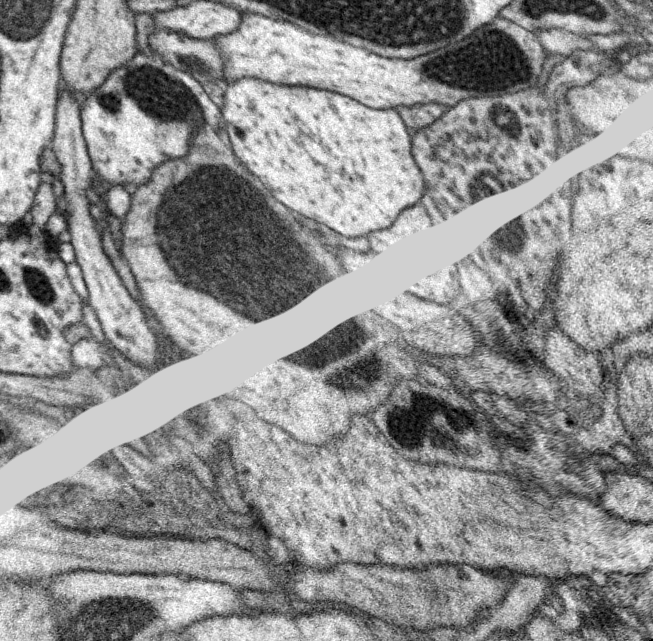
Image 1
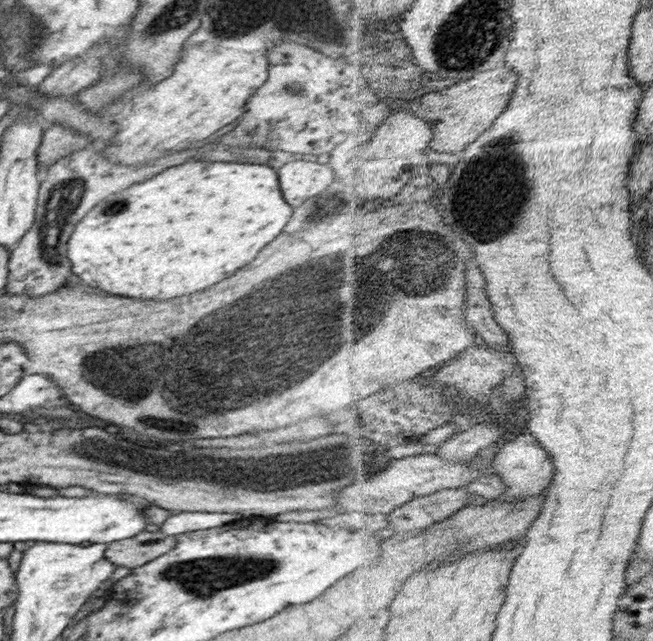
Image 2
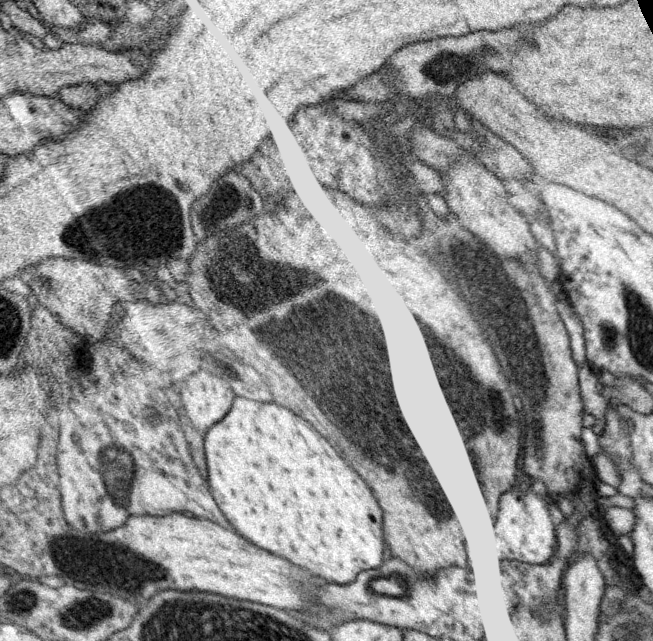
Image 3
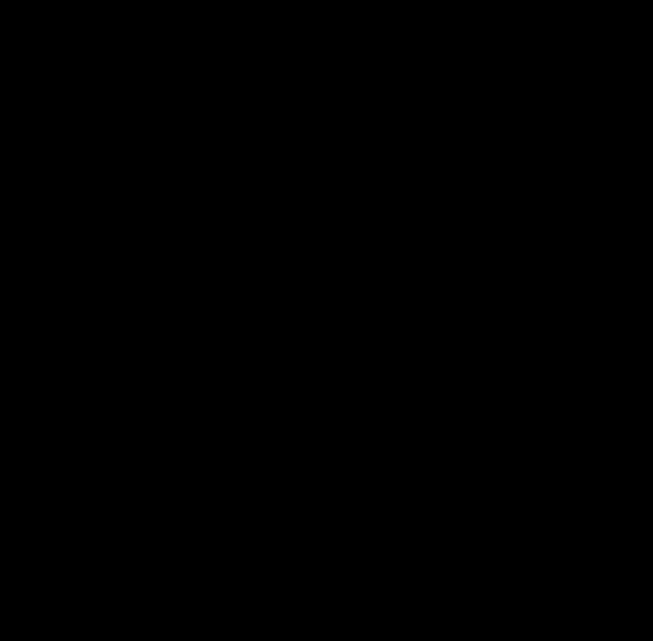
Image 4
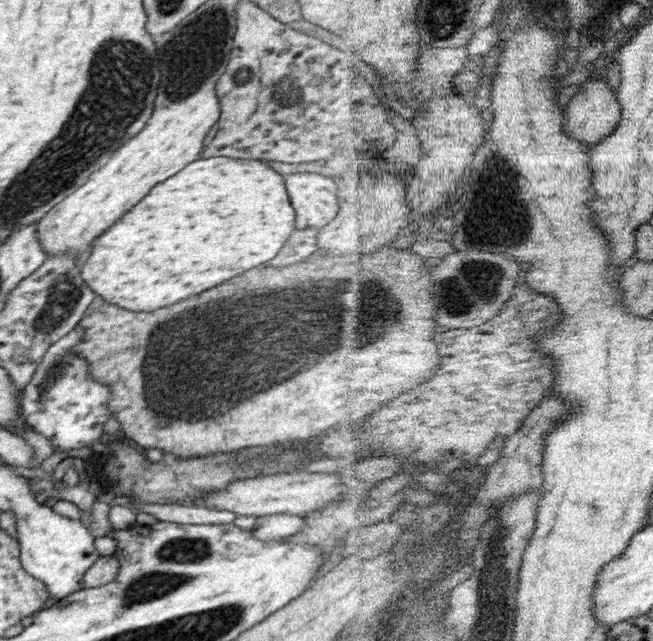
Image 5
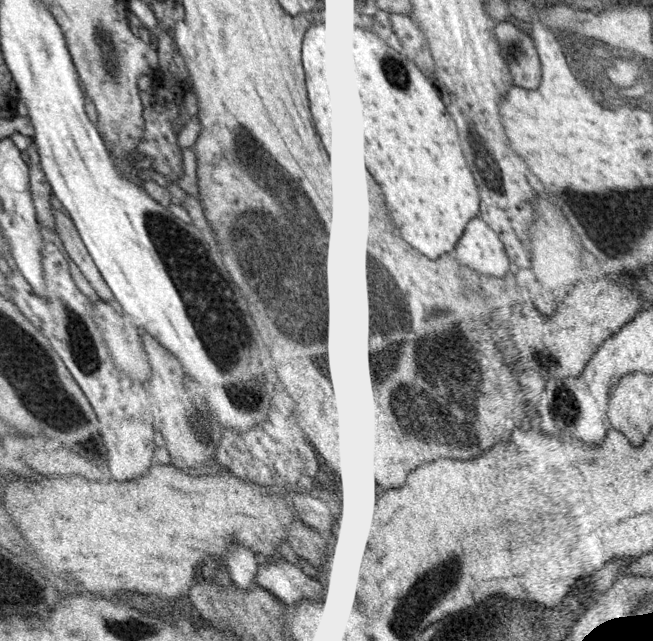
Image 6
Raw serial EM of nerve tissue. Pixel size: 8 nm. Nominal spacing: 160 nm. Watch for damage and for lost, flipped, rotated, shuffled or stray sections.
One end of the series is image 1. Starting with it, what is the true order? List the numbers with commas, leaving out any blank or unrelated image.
1, 5, 3, 2, 6

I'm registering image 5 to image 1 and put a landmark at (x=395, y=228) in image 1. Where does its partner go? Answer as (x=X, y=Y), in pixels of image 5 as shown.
(x=300, y=212)

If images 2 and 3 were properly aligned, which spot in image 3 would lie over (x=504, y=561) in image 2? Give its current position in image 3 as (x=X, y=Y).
(x=487, y=42)

